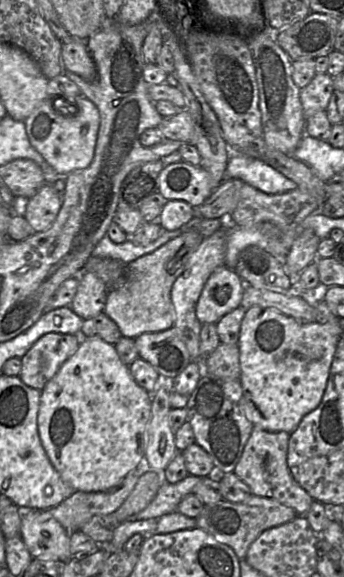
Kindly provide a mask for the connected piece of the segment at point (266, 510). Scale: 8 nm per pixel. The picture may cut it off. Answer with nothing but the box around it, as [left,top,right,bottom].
[195,495,297,560]

